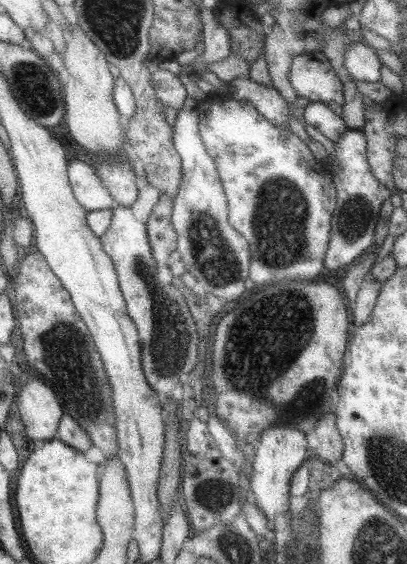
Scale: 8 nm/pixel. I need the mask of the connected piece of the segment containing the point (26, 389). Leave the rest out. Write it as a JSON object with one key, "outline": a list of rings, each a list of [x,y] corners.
{"outline":[[[36,375],[25,384],[17,384],[16,395],[18,414],[28,439],[48,441],[55,437],[64,414],[56,392]]]}

